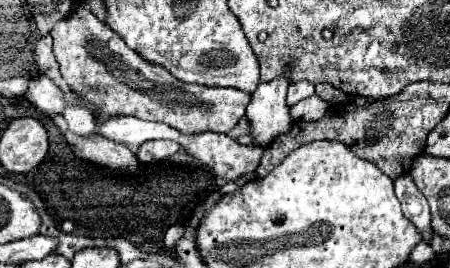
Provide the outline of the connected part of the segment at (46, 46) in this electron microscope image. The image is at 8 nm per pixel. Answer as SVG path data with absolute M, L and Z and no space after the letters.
M47 34L41 37L35 47L35 61L41 74L48 76L63 92L66 92L66 102L72 104L74 102L74 94L68 90L65 80L59 73L59 64L53 54L53 39Z

